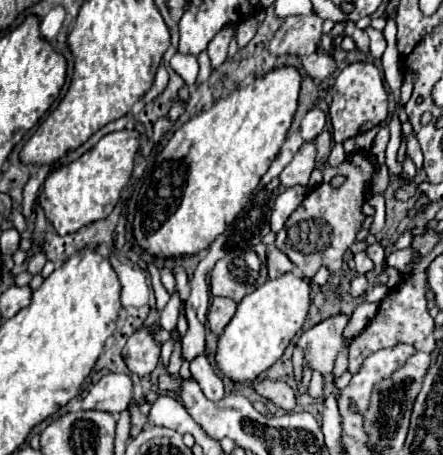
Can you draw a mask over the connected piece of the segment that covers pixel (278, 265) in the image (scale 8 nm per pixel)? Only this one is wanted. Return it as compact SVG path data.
M268 246L268 274L270 274L270 278L278 278L292 270L294 270L294 264L288 260L288 256L282 250L278 250L276 246Z

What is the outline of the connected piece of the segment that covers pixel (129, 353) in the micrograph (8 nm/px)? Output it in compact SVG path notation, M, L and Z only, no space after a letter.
M142 328L142 330L134 332L128 338L128 342L122 350L122 356L124 356L124 362L130 372L134 372L138 376L150 374L160 360L160 344L154 340L152 328Z

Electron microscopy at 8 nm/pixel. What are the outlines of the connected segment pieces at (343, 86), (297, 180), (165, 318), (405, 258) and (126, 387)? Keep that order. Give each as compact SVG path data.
M356 62L346 66L332 90L332 104L330 104L330 116L332 116L332 138L336 144L342 144L344 140L358 136L378 124L382 124L388 116L388 100L382 76L378 68L372 62Z
M304 142L300 150L294 154L292 162L282 170L280 182L282 186L296 186L296 184L308 184L310 172L314 170L314 158L316 158L316 146L314 142Z
M172 294L172 298L170 298L170 302L166 304L166 308L160 312L160 320L158 320L158 324L162 326L162 328L166 328L166 330L170 330L172 332L172 328L176 328L176 322L178 322L178 314L180 314L180 298L178 298L178 294Z
M406 248L406 250L398 250L398 252L390 252L390 254L386 256L386 266L396 268L398 272L406 274L406 272L412 270L410 264L412 264L414 258L416 258L416 254L414 254L410 248Z
M104 374L82 400L82 410L122 412L132 400L132 380L128 374Z

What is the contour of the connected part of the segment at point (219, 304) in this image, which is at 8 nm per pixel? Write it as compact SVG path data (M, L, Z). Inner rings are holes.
M214 298L208 308L208 328L214 334L220 334L222 328L226 328L226 324L230 322L230 316L234 316L234 312L236 312L234 300Z

